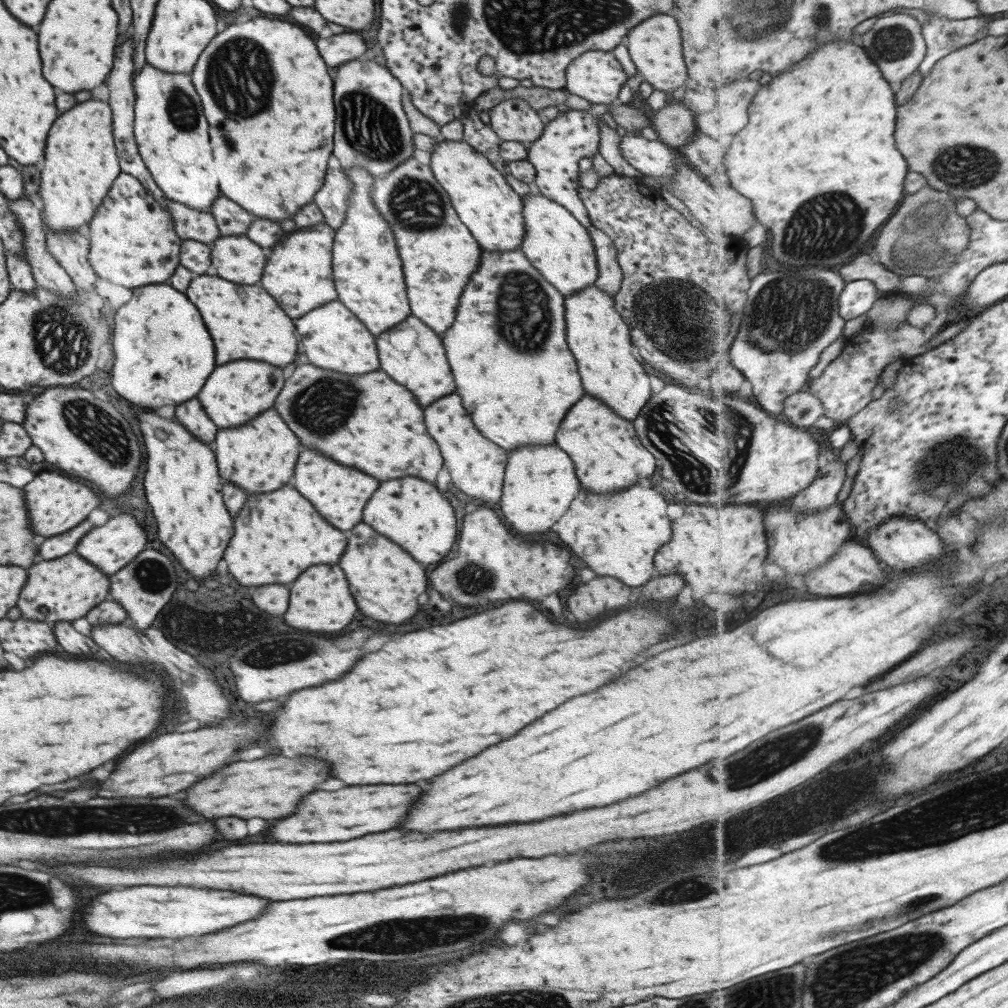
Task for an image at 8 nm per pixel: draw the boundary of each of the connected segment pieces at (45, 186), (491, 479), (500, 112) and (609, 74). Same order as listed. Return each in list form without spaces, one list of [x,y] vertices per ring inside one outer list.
[[[91,98],[62,112],[45,138],[40,163],[39,188],[42,224],[53,232],[71,232],[88,224],[115,177],[121,172],[117,162],[107,103]]]
[[[457,394],[443,396],[443,400],[439,402],[435,400],[435,404],[425,408],[423,414],[427,432],[437,442],[443,466],[449,472],[451,488],[455,488],[455,493],[463,492],[465,496],[483,504],[495,504],[502,493],[502,480],[508,457],[505,450],[483,438],[477,428],[473,428],[469,416],[461,408]]]
[[[521,99],[499,101],[488,111],[488,115],[488,126],[501,141],[515,141],[528,145],[541,135],[544,127],[537,112]]]
[[[583,52],[567,64],[564,90],[592,104],[609,105],[616,102],[627,76],[616,58],[609,52]]]

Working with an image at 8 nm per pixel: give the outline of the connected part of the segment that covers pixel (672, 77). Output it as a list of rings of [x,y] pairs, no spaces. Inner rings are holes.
[[[657,14],[643,22],[639,22],[631,32],[627,32],[625,48],[629,50],[629,58],[647,84],[655,90],[670,94],[675,88],[685,86],[687,80],[686,64],[682,55],[682,38],[679,38],[677,22],[671,16]]]

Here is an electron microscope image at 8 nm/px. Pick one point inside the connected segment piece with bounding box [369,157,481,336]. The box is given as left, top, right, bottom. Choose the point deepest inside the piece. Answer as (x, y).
(437, 261)

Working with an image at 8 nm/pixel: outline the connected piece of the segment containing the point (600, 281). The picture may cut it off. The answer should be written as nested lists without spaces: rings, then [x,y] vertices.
[[[590,225],[587,232],[593,245],[597,265],[597,280],[594,284],[605,294],[614,296],[622,280],[620,266],[616,260],[615,246],[611,238],[595,226]]]

